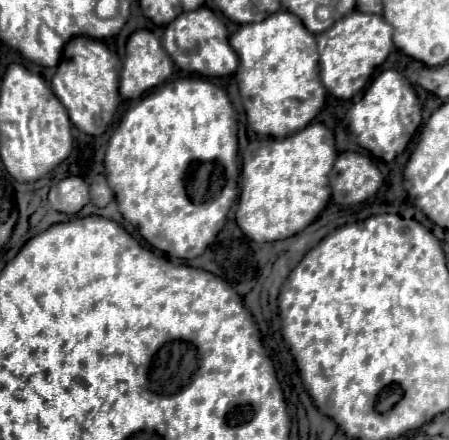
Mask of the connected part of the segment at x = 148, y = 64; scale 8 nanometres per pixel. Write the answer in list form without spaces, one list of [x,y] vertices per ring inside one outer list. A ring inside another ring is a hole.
[[[138,30],[128,38],[124,68],[120,74],[120,96],[140,98],[150,88],[166,82],[174,70],[172,58],[150,30]]]

